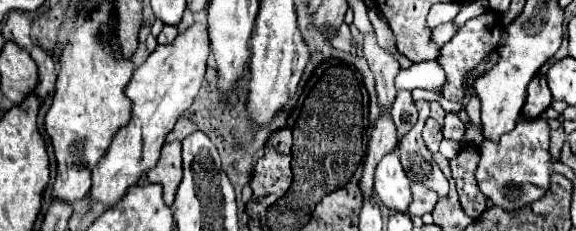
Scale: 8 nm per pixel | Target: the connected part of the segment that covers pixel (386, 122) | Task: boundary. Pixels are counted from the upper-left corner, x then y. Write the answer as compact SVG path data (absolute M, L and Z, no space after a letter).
M381 115L371 139L369 139L369 149L367 149L367 157L365 157L365 169L363 169L363 177L361 177L361 193L363 199L369 201L373 197L373 183L375 183L375 167L377 163L391 151L397 149L397 133L393 127L393 121L389 115Z

